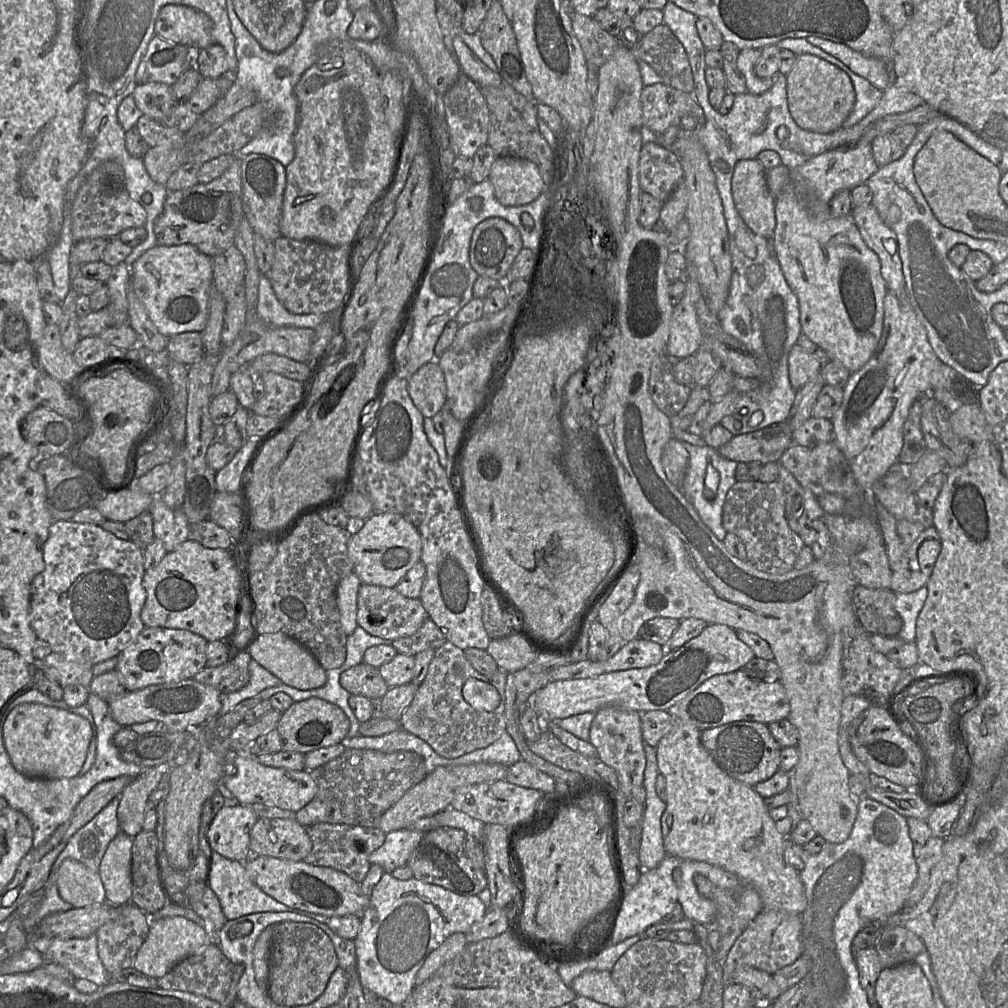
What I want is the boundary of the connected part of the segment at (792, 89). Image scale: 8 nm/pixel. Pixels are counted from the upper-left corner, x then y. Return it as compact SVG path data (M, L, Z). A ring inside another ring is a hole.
M801 54L786 79L789 110L800 128L828 134L843 127L855 103L853 84L843 70L817 56Z

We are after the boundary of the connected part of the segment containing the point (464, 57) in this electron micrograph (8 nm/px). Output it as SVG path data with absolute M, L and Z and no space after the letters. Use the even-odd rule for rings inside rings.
M455 35L452 41L456 60L462 73L466 74L480 87L497 87L504 82L498 71L493 71L485 65L463 42L460 35Z

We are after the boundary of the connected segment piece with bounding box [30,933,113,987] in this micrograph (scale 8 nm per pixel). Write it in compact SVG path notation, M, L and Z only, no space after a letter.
M96 933L87 938L70 939L35 935L35 937L33 936L30 946L45 955L46 961L57 963L66 968L75 979L85 979L99 985L100 987L113 982L100 960Z

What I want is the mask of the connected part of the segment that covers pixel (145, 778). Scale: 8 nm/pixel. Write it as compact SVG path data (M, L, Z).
M175 758L166 763L147 769L134 778L122 791L117 810L122 833L134 838L143 831L145 809L151 793L158 786L162 776L169 773Z

